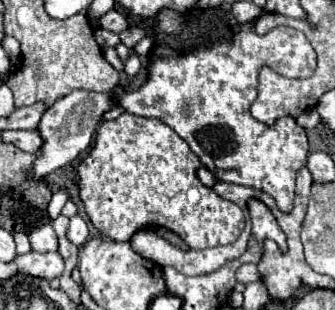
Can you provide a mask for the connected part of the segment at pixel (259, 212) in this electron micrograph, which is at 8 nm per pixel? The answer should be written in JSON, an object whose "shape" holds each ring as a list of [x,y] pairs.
{"shape":[[[251,199],[247,203],[249,207],[249,215],[251,215],[251,221],[253,221],[253,239],[271,239],[279,245],[281,253],[287,251],[287,243],[285,243],[285,235],[283,231],[279,229],[275,217],[271,215],[271,211],[257,199]]]}

